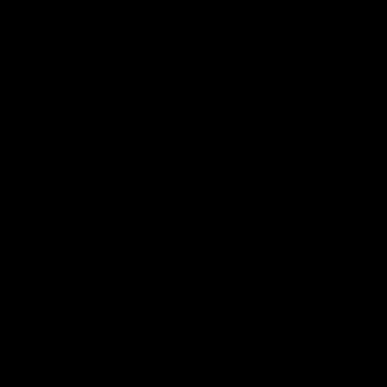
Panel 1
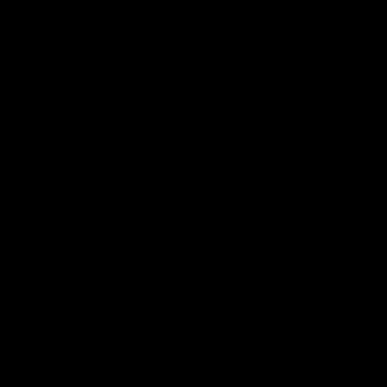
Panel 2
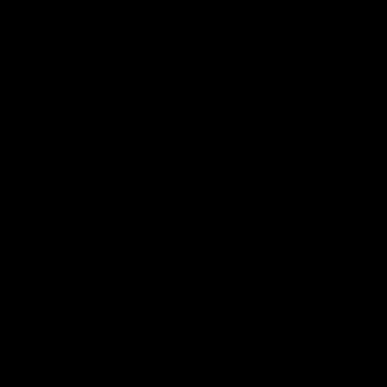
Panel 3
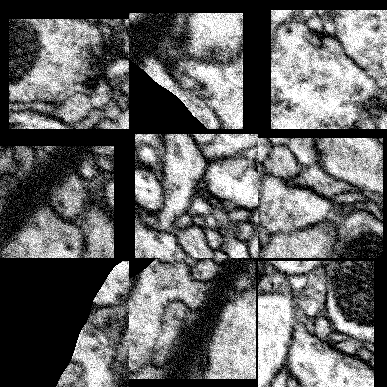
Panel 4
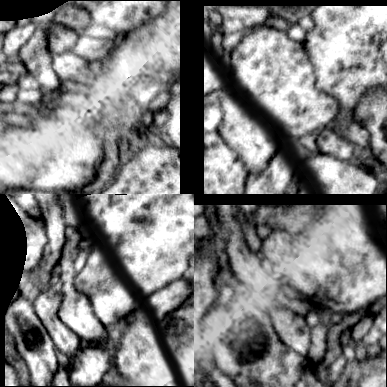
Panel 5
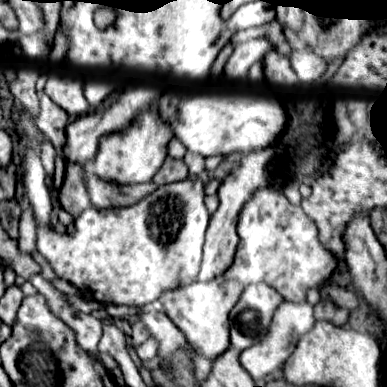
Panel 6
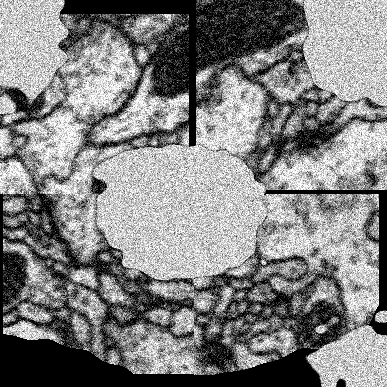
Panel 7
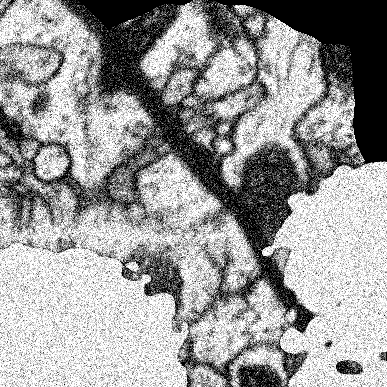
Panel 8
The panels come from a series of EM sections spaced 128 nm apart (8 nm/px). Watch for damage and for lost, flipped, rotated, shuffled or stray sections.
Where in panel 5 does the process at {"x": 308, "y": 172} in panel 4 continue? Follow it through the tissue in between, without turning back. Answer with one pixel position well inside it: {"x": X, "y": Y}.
{"x": 274, "y": 180}

